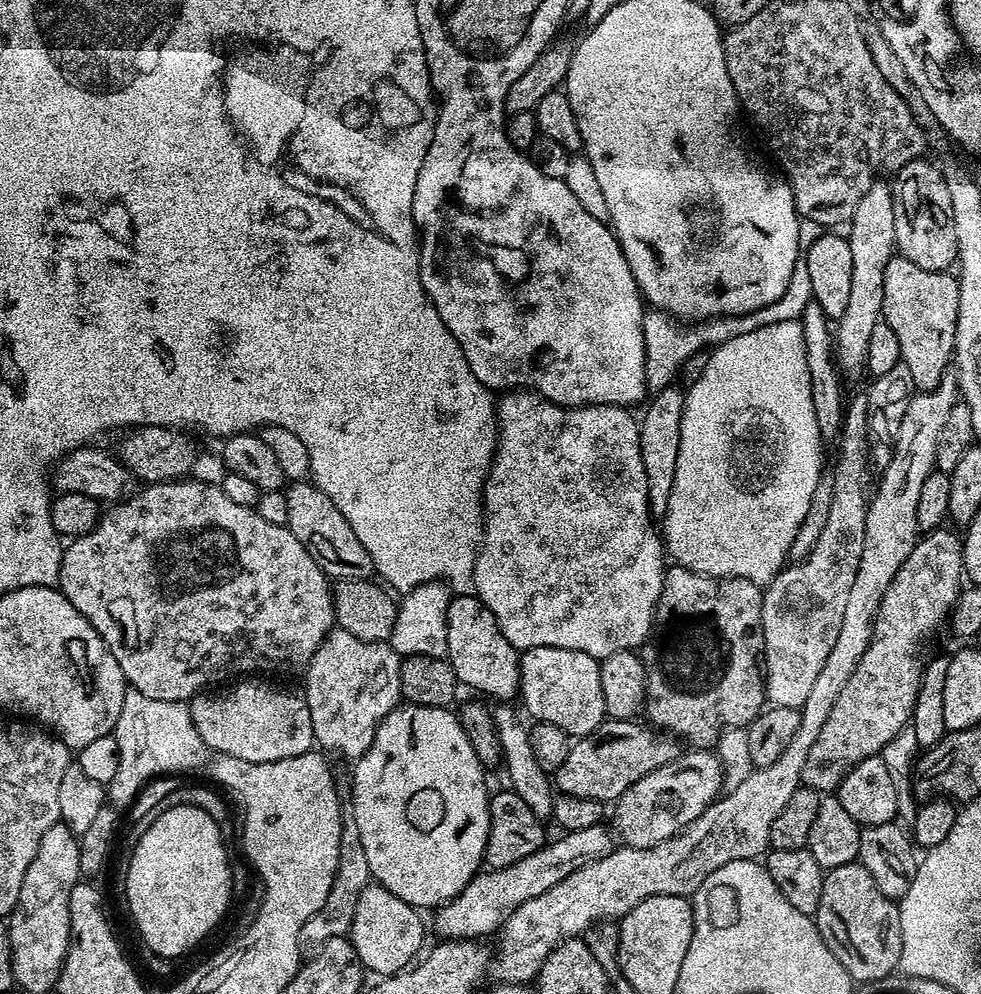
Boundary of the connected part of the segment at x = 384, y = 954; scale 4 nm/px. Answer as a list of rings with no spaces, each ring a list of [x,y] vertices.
[[[379,886],[363,888],[352,913],[350,939],[365,969],[372,971],[373,968],[380,978],[394,976],[398,970],[407,969],[421,955],[420,916],[419,911],[404,904],[402,898],[390,894],[390,890]]]

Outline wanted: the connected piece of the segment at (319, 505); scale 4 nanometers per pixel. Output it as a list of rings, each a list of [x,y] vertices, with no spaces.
[[[298,480],[289,483],[283,489],[286,498],[287,517],[286,527],[306,546],[306,550],[318,562],[325,576],[333,581],[367,580],[373,575],[372,559],[366,554],[366,546],[358,542],[358,534],[342,518],[342,510],[334,506],[334,502],[323,492],[316,483],[308,480]]]

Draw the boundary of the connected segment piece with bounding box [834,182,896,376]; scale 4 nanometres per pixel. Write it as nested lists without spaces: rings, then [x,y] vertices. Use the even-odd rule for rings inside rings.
[[[873,182],[866,194],[856,203],[850,213],[852,229],[846,232],[850,246],[852,268],[850,273],[850,299],[842,318],[834,328],[834,360],[839,371],[856,376],[865,371],[866,350],[870,346],[870,334],[882,320],[882,286],[888,261],[896,252],[894,238],[894,202],[889,185]]]

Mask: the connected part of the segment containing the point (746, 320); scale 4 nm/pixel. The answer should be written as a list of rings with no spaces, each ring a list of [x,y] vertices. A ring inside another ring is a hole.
[[[798,262],[782,297],[776,299],[770,306],[748,312],[746,315],[716,316],[697,322],[680,323],[669,318],[667,313],[663,313],[659,309],[645,307],[643,338],[649,389],[657,392],[673,383],[681,371],[683,362],[698,350],[720,347],[721,344],[732,338],[742,337],[744,334],[761,329],[762,326],[773,325],[775,322],[799,319],[811,300],[812,287],[810,286],[809,270],[802,262]]]

